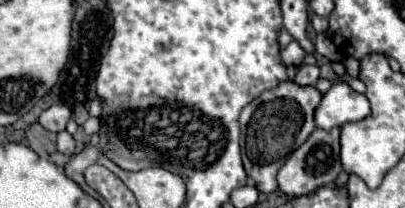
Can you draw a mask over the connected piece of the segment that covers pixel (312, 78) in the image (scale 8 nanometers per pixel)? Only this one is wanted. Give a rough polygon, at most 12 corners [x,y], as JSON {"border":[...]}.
{"border":[[302,65],[296,75],[298,85],[316,85],[320,69]]}

